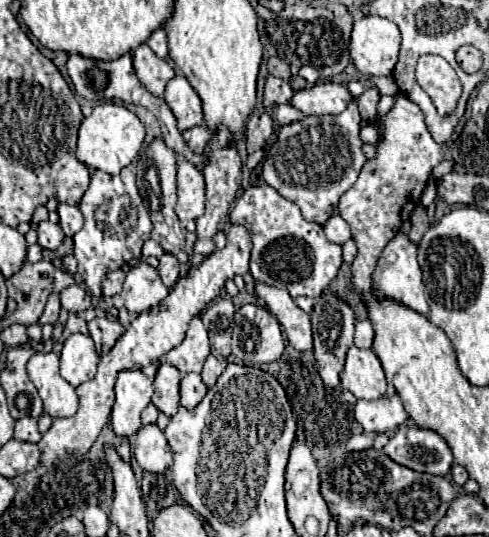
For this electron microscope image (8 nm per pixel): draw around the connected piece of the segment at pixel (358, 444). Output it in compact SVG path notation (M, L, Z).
M355 434L355 436L351 436L349 438L349 442L347 442L347 452L353 452L353 450L367 450L367 448L371 448L371 444L373 444L373 438L371 436L367 436L367 434Z

